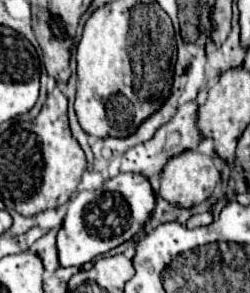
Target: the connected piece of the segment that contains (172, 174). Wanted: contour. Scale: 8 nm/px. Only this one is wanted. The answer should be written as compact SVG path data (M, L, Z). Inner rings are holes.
M189 149L165 163L161 171L159 195L179 207L191 207L209 199L219 181L221 175L213 157Z

